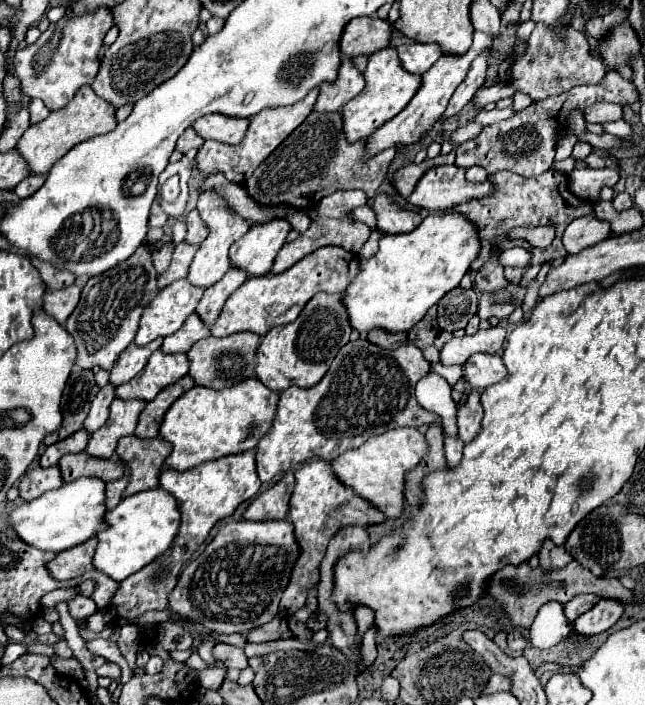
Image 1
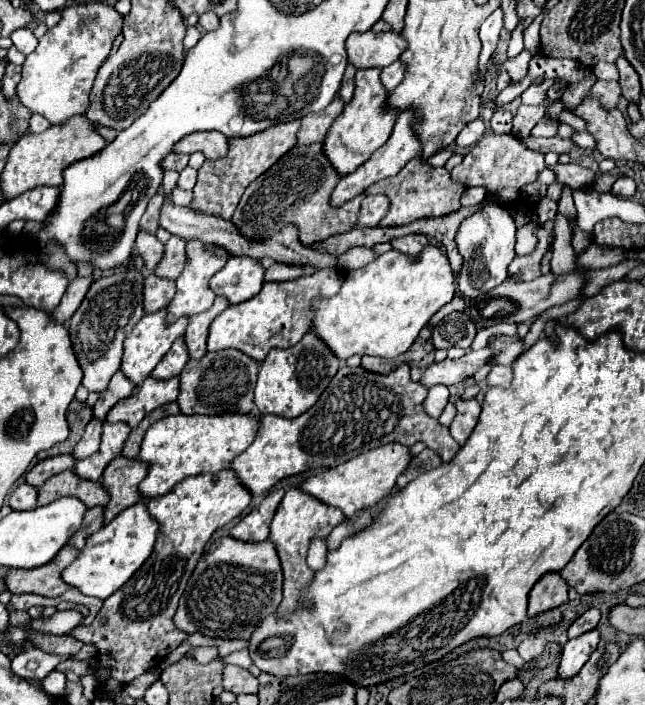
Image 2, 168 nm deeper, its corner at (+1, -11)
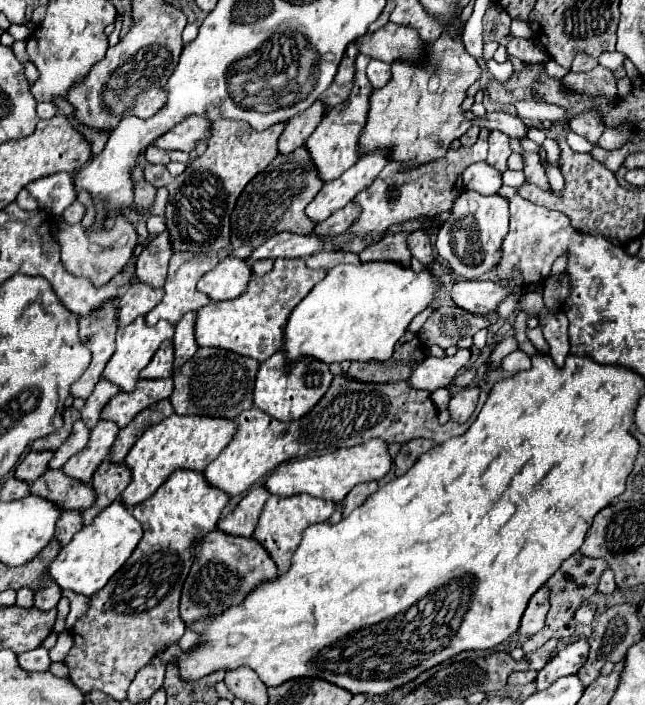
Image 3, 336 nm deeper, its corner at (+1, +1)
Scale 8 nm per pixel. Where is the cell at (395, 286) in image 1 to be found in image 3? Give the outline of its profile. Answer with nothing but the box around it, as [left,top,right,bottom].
[284,262,438,368]

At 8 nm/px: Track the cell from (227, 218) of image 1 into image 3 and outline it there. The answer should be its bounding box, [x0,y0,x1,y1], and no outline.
[146,254,218,326]

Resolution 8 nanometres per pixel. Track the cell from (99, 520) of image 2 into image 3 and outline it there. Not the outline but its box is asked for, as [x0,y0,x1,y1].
[54,512,82,546]

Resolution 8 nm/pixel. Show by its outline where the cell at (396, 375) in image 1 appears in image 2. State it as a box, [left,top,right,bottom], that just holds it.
[230,364,460,496]

